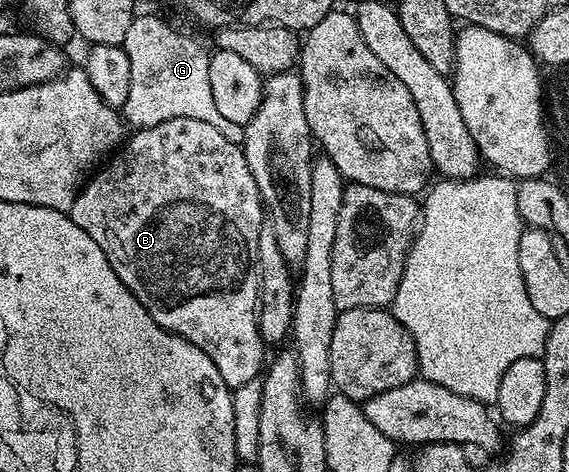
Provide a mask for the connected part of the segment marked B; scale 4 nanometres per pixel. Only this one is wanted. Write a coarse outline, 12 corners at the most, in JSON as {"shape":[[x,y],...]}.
{"shape":[[202,119],[137,129],[70,216],[229,389],[261,376],[266,210]]}

